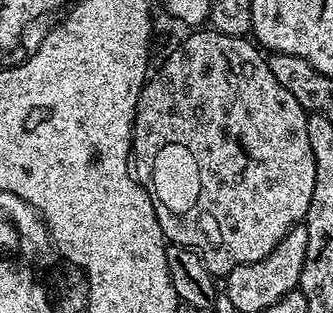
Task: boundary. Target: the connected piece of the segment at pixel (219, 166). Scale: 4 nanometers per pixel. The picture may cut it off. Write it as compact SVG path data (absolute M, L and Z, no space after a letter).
M202 27L191 37L186 37L166 57L162 70L151 76L142 86L142 94L138 97L138 108L134 111L134 136L132 138L132 153L136 165L142 168L140 181L149 193L156 219L162 228L162 236L167 242L183 245L193 249L202 256L206 270L215 275L225 275L238 265L256 263L264 259L280 243L280 239L289 229L305 222L306 212L312 203L312 187L316 187L316 163L312 155L312 143L308 143L307 110L292 95L292 91L284 91L272 75L272 67L267 54L253 40L246 37L233 37L218 33L212 27Z

